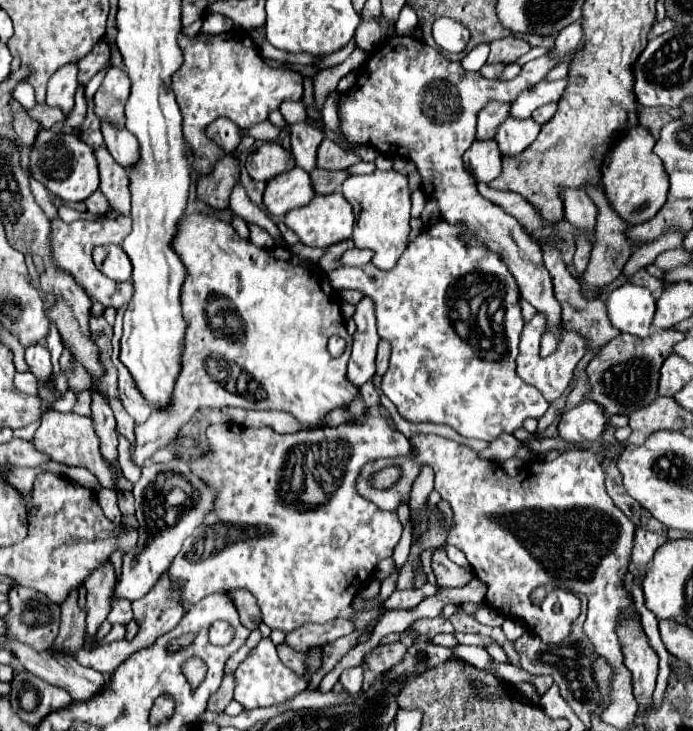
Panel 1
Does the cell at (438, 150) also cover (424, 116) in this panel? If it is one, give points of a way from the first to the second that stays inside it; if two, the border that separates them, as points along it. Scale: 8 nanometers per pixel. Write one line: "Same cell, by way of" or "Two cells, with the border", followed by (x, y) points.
Same cell, by way of (434, 133)

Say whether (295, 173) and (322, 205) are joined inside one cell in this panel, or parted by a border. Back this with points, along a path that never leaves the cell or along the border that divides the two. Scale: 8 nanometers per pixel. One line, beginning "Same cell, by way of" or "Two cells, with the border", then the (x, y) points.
Two cells, with the border (282, 220), (283, 217), (286, 214), (288, 214), (288, 212), (290, 212), (290, 210), (302, 208), (302, 206), (309, 204), (314, 199), (315, 195)

